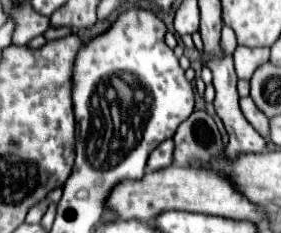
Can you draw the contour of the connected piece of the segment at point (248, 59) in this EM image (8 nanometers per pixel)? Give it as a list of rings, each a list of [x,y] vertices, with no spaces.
[[[237,45],[235,53],[233,53],[234,68],[237,71],[239,79],[251,79],[253,71],[259,67],[259,63],[263,61],[263,55],[259,53],[261,49],[251,49],[251,47],[241,47]]]

